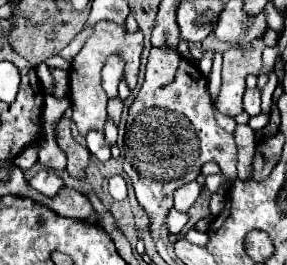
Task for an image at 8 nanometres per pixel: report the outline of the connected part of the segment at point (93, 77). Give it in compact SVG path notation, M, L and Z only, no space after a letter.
M99 21L95 25L93 35L87 39L85 47L75 55L75 59L71 61L71 69L69 69L69 99L71 99L71 107L73 107L73 121L75 121L81 135L87 135L89 131L103 131L105 129L105 123L107 123L107 111L105 111L107 95L101 87L101 69L103 69L107 57L119 55L123 59L123 63L125 63L123 71L125 71L127 85L129 85L129 89L135 89L141 51L143 51L141 29L131 33L125 27L121 27L117 23L111 23L111 21Z

